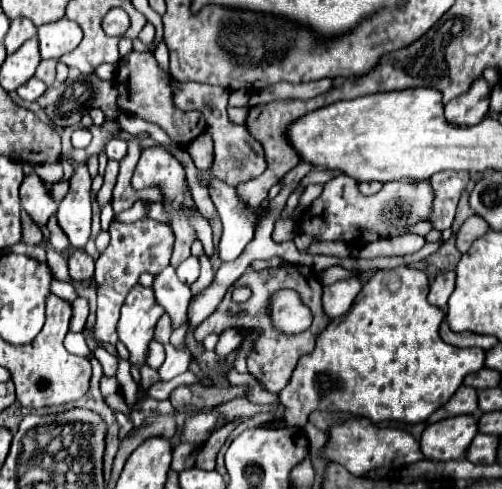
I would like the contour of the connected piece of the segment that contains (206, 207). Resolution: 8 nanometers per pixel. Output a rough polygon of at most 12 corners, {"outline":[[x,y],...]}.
{"outline":[[193,189],[197,211],[207,219],[221,219],[207,189]]}

